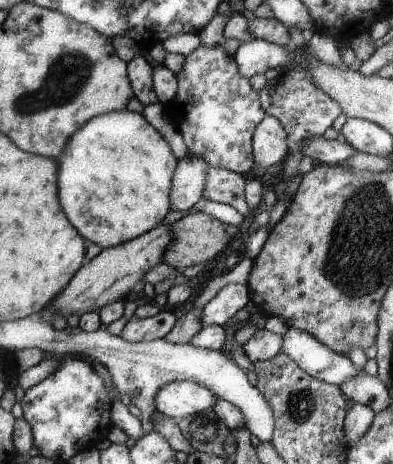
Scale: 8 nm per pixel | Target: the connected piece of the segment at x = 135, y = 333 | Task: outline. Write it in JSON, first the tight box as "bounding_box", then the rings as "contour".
{"bounding_box":[120,307,176,343],"contour":[[[166,307],[149,318],[138,318],[133,315],[120,333],[120,338],[131,343],[163,339],[174,328],[176,321],[174,310]]]}

